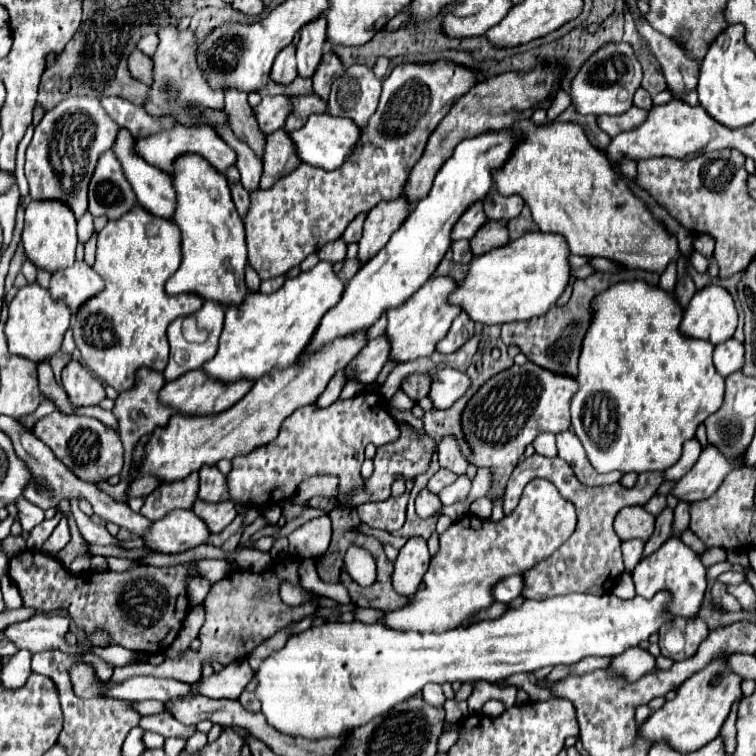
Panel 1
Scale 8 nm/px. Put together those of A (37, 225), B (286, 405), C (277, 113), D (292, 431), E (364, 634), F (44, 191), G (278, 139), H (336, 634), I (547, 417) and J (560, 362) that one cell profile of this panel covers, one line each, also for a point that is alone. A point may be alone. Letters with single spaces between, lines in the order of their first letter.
A
B
C
D
E H
F
G
I
J

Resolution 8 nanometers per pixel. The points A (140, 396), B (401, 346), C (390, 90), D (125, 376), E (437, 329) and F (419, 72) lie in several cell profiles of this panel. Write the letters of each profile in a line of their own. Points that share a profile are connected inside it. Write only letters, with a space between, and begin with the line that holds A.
A
B E
C F
D

